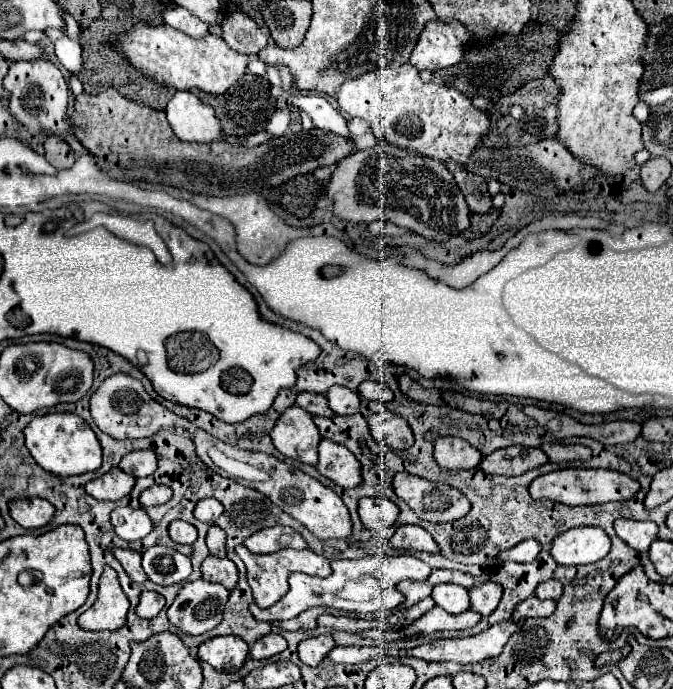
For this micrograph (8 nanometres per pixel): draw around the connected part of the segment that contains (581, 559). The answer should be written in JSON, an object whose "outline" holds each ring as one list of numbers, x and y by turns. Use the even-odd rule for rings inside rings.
{"outline":[[599,527,569,529,553,539,551,557,559,565,583,565,601,561,611,547,611,539]]}

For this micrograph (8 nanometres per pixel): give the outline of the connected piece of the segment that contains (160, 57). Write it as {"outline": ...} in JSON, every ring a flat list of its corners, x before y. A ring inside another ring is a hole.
{"outline":[[139,23,139,27,117,37,117,43,133,67,143,71,147,77,177,89,197,87,207,93,223,93,243,77,247,67,247,55,229,49,221,37,207,35,203,39,193,39,169,25,151,27]]}

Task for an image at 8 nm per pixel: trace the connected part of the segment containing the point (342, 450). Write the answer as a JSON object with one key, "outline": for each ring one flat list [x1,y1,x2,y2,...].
{"outline":[[321,439,319,443,317,471,345,489,357,487,359,481,363,481,361,463,357,461,357,457,345,445,339,445,329,439]]}

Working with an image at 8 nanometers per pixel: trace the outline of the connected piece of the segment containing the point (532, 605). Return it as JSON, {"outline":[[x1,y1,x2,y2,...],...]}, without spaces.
{"outline":[[533,595,515,607,513,619,519,621,527,617,549,617,553,611,555,611,555,601,541,601]]}

